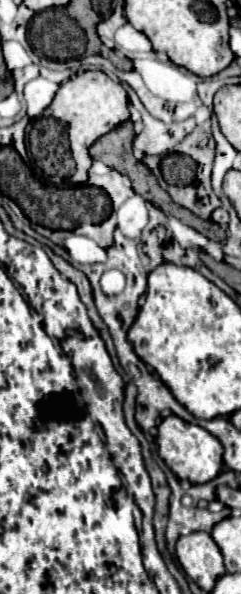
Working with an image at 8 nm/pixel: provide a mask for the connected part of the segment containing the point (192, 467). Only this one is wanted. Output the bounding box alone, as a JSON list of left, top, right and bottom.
[156,414,224,484]

